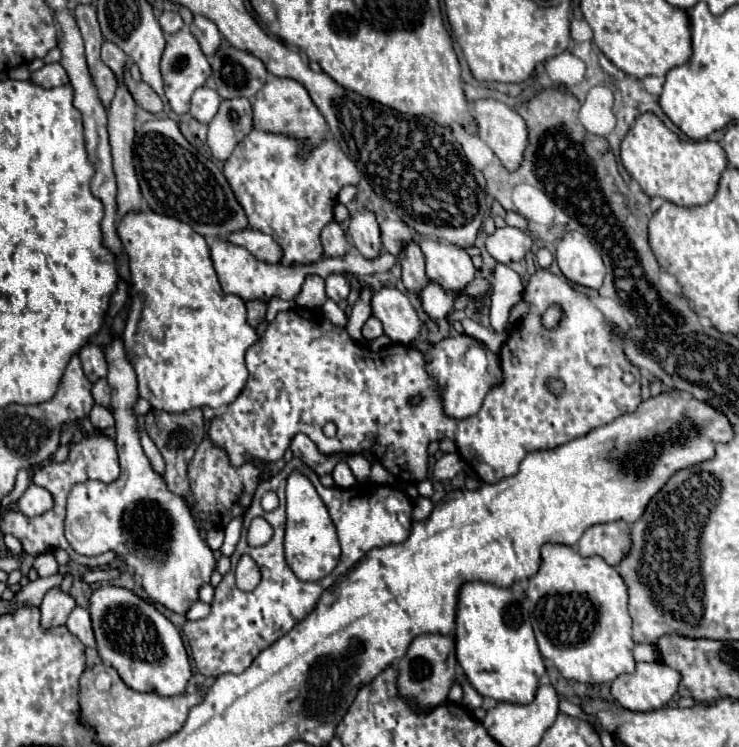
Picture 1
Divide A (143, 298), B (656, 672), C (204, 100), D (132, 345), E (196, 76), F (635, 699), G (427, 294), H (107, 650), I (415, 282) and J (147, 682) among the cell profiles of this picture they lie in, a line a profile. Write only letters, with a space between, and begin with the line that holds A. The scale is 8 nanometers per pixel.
A D
B F
C
E
G
H J
I

